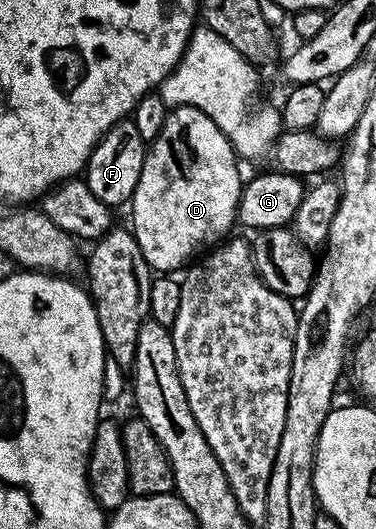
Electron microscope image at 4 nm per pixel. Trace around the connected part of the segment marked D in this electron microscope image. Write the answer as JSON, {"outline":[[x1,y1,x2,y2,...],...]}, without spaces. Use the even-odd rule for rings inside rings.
{"outline":[[176,107,167,114,164,129,160,129,153,143,149,144,144,169,140,173,140,181,132,200,132,230,151,272,181,272,199,252,213,248,231,234,230,226,235,226,238,202,244,186,244,178,238,172,238,163,240,164,240,159,234,154,234,146,226,140,212,117,200,113,200,109,195,107]]}

